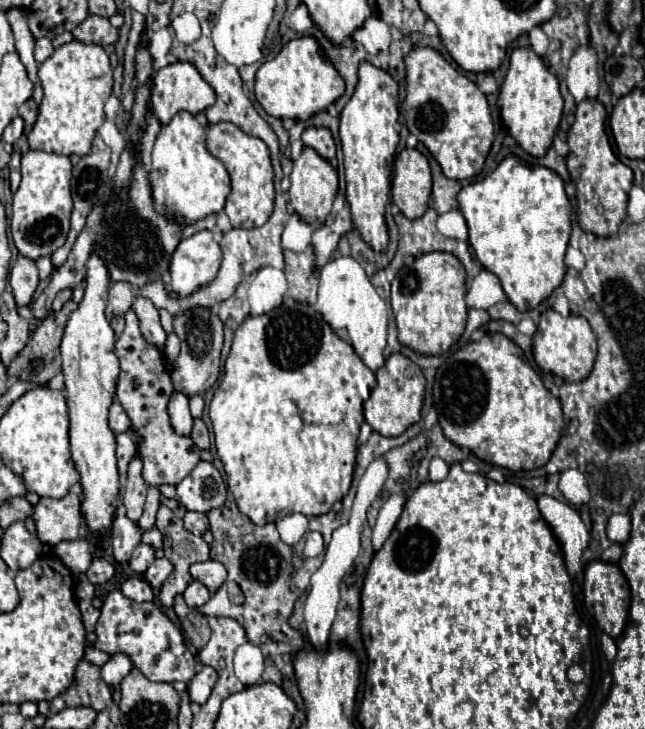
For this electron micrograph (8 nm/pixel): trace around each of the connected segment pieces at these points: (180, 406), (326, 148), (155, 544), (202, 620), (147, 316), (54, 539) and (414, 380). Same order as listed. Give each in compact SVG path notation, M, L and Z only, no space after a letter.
M173 393L169 399L169 421L177 435L189 435L193 427L193 417L189 413L189 399L183 393Z
M309 127L303 131L301 141L305 147L311 147L313 151L317 151L323 159L331 161L335 157L335 143L333 137L329 133L329 129L319 129L319 127Z
M157 527L151 529L151 533L143 533L143 531L141 531L141 535L143 535L143 543L151 545L153 549L161 549L161 547L163 547L163 537L161 537L161 533L159 533Z
M177 595L175 597L175 603L173 603L173 609L175 609L175 615L179 619L179 625L185 633L185 639L187 643L193 647L193 649L203 649L203 645L207 645L209 641L209 635L211 635L211 629L207 625L207 617L203 613L199 613L197 609L189 607L183 599L183 595Z
M137 297L133 303L133 309L141 321L141 333L147 343L155 345L159 351L165 351L165 341L167 333L163 331L159 323L159 311L153 307L153 303L145 297Z
M67 493L61 499L39 499L33 507L33 519L37 523L37 537L41 543L57 545L79 537L81 521L79 497Z
M393 353L387 357L381 369L375 371L377 387L371 391L371 397L363 403L365 421L373 427L373 431L385 437L397 437L407 427L421 419L421 405L423 405L423 391L425 391L425 377L421 369L401 353Z

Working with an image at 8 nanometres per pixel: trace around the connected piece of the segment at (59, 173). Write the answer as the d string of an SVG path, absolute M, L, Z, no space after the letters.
M27 151L21 157L21 185L13 195L11 235L23 257L37 259L59 249L69 233L71 215L71 161L65 155Z

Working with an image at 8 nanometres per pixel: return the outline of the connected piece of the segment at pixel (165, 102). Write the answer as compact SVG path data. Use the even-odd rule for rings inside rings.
M173 63L157 71L153 77L153 95L151 95L151 105L153 105L153 115L159 119L161 125L167 125L171 117L179 111L189 111L191 115L197 115L211 107L215 103L215 91L199 77L199 71L191 63Z

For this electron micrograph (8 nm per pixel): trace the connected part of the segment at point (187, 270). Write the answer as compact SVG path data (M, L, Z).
M199 231L193 237L181 241L177 245L173 257L171 257L171 263L169 263L169 281L165 283L167 295L171 299L183 299L183 297L189 297L191 293L199 291L199 289L203 289L205 285L209 285L217 277L221 259L223 259L221 249L213 241L211 231Z

